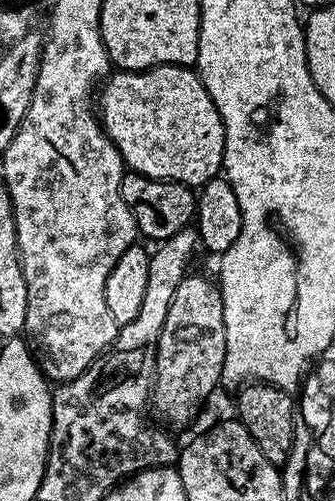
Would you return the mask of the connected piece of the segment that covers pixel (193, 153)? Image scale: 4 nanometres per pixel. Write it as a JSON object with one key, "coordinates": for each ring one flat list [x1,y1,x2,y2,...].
{"coordinates":[[155,66,149,70,126,70,113,73,103,86,98,94,98,117,104,133,124,157,124,165,129,171,148,178,161,178,163,182,182,182,193,188,203,186,221,173,224,164,224,122,195,69]]}

